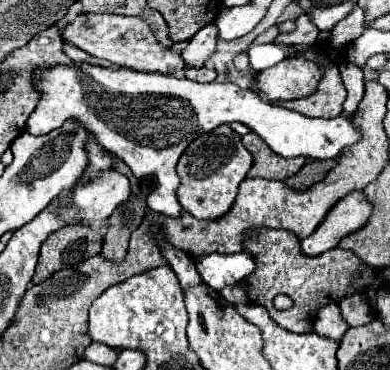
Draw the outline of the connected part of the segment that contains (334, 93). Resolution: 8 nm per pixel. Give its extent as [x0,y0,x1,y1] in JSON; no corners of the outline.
[282,65,346,117]

